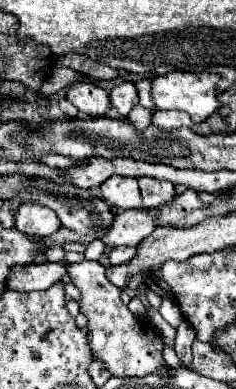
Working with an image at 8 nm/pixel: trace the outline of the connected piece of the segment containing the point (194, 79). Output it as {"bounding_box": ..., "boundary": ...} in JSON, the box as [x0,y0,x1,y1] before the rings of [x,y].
{"bounding_box":[153,72,219,122],"boundary":[[[169,72],[153,80],[153,100],[159,110],[183,110],[193,122],[207,120],[219,110],[217,74]]]}

